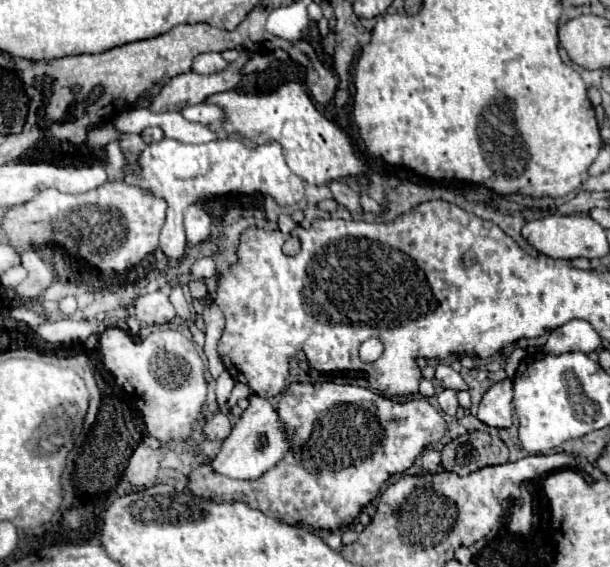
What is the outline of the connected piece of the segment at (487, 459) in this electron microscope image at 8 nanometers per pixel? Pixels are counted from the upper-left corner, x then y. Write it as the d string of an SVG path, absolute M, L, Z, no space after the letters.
M468 432L454 438L442 450L444 470L456 472L458 476L468 476L484 466L496 466L508 462L508 446L486 432Z

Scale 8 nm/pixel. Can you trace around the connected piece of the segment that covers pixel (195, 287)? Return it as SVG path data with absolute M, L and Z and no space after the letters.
M192 280L190 284L190 294L192 294L192 298L196 298L196 300L214 300L212 298L212 294L208 292L208 288L206 288L206 284L202 282L202 280Z

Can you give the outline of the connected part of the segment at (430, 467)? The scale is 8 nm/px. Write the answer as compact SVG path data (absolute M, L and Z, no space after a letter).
M426 450L426 452L420 456L420 460L422 460L422 468L424 468L428 474L438 472L438 468L440 468L440 454L438 454L436 450Z

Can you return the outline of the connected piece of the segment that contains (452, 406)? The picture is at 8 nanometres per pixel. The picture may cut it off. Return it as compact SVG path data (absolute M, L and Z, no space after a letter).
M442 390L440 394L436 394L436 400L438 400L438 406L442 408L444 414L456 416L458 400L456 400L456 392L454 390Z

